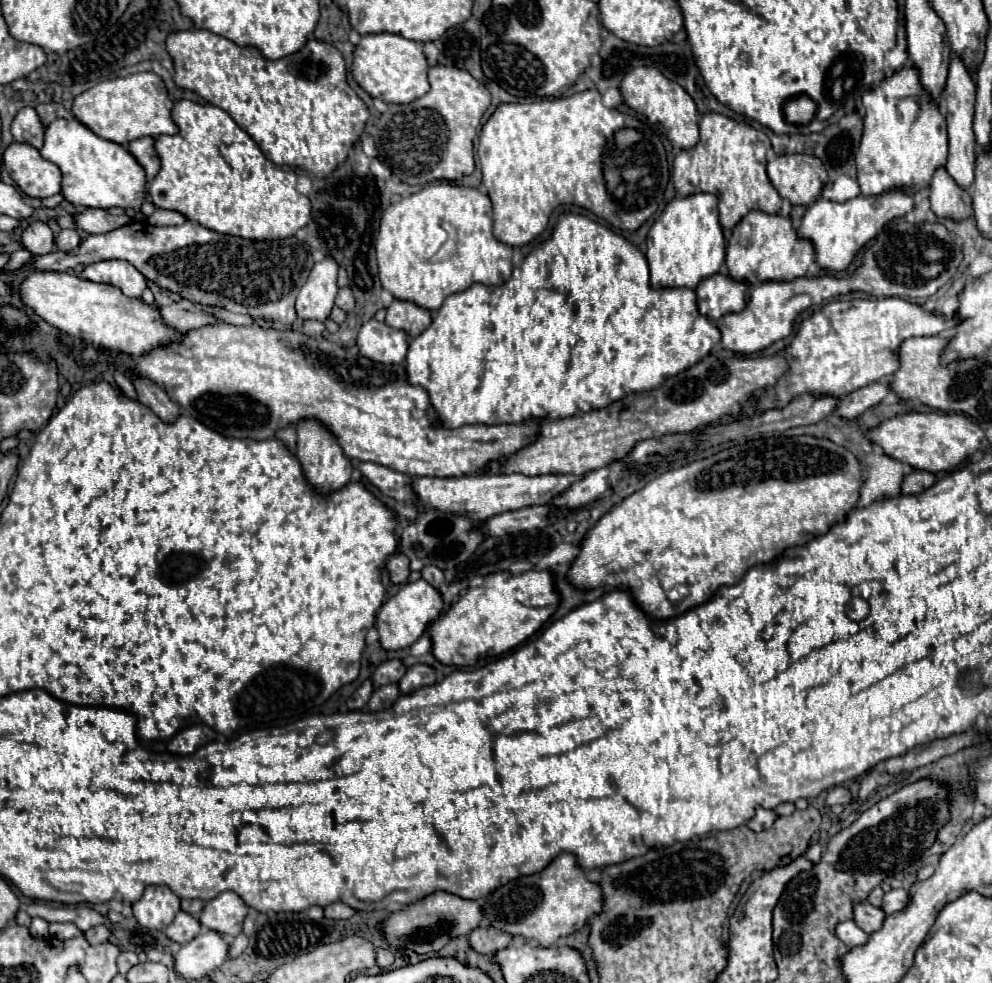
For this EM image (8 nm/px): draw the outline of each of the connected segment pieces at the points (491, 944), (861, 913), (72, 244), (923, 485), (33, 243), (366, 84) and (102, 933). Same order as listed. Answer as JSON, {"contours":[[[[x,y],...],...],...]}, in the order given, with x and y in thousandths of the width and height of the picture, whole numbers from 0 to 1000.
{"contours":[[[[496,941],[482,943],[474,949],[474,961],[486,972],[498,972],[504,965],[510,965],[516,957],[518,957],[518,953],[514,949],[504,947]]],[[[875,917],[873,919],[863,919],[861,921],[861,939],[875,951],[885,947],[891,939],[893,929],[885,923],[879,923]]],[[[65,233],[60,235],[56,243],[56,253],[58,255],[75,255],[81,249],[81,239],[77,233]]],[[[921,479],[917,483],[911,485],[909,491],[909,502],[927,502],[929,497],[935,497],[938,493],[942,493],[944,483],[938,479]]],[[[32,225],[22,235],[22,249],[34,259],[44,259],[44,257],[54,255],[52,233],[44,225]]],[[[373,34],[365,36],[357,50],[355,78],[375,99],[383,99],[389,105],[413,105],[431,95],[431,64],[425,54],[425,44],[413,42],[397,34]]],[[[97,941],[93,945],[89,945],[87,949],[87,955],[91,961],[101,961],[101,959],[107,959],[109,953],[111,953],[111,945],[107,941]]]]}

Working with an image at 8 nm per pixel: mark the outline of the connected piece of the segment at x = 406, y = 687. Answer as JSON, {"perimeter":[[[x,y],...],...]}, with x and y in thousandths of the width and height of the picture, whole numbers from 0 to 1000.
{"perimeter":[[[421,674],[409,683],[409,687],[405,689],[405,693],[401,697],[403,697],[405,705],[415,705],[417,701],[423,701],[427,697],[435,697],[438,693],[440,693],[440,681],[433,677]]]}

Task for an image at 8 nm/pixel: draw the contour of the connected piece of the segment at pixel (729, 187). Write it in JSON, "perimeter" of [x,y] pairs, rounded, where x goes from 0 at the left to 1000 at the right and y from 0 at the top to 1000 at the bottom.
{"perimeter":[[[714,113],[706,121],[706,143],[698,152],[690,152],[681,158],[677,180],[683,198],[692,196],[720,196],[724,200],[726,227],[730,233],[738,233],[756,213],[768,213],[772,217],[784,217],[788,209],[786,196],[780,192],[772,178],[772,156],[776,141],[770,133],[760,131],[754,125],[740,123],[732,117]]]}

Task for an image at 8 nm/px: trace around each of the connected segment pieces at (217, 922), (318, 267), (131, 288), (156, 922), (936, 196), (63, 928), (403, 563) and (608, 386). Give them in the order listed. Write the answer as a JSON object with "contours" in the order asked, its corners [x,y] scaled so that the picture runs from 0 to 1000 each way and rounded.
{"contours":[[[[226,906],[206,921],[202,939],[210,945],[226,949],[228,953],[238,953],[244,947],[248,931],[250,921],[236,906]]],[[[327,261],[315,272],[310,286],[306,288],[298,304],[298,316],[302,325],[327,327],[333,320],[337,312],[337,302],[341,298],[339,280],[341,268],[337,261]]],[[[123,263],[91,268],[85,272],[81,282],[99,288],[111,288],[119,292],[127,302],[141,302],[143,296],[147,294],[147,282],[135,270]]],[[[149,900],[145,904],[145,910],[133,921],[133,925],[135,925],[137,937],[143,943],[147,943],[147,945],[161,945],[163,947],[163,945],[167,945],[173,939],[175,931],[181,927],[181,915],[165,900]]],[[[946,170],[938,184],[938,209],[946,221],[972,223],[980,219],[980,200],[976,192],[970,192],[954,174]]],[[[50,939],[49,948],[52,953],[60,956],[69,956],[80,952],[83,948],[73,939]]],[[[403,561],[397,563],[391,569],[391,583],[393,583],[395,593],[407,595],[411,591],[411,585],[413,585],[413,569],[407,563],[403,563]]],[[[569,217],[569,219],[563,219],[554,241],[542,247],[540,251],[536,251],[536,255],[530,259],[526,270],[516,276],[516,282],[510,288],[506,290],[480,288],[470,296],[454,300],[440,316],[435,331],[413,347],[411,361],[409,361],[409,377],[411,377],[411,388],[415,392],[425,392],[431,398],[433,408],[442,418],[448,434],[464,434],[464,432],[476,432],[476,430],[488,430],[488,432],[526,430],[532,424],[567,426],[581,420],[591,420],[595,416],[611,414],[615,412],[615,408],[623,408],[633,400],[661,396],[667,388],[671,388],[671,384],[677,384],[679,379],[685,379],[688,375],[694,375],[696,371],[706,367],[712,359],[718,357],[722,349],[726,349],[726,335],[712,320],[706,320],[700,294],[694,294],[694,292],[659,294],[655,290],[653,266],[639,247],[619,237],[615,231],[607,227],[591,223],[589,219]]]]}

